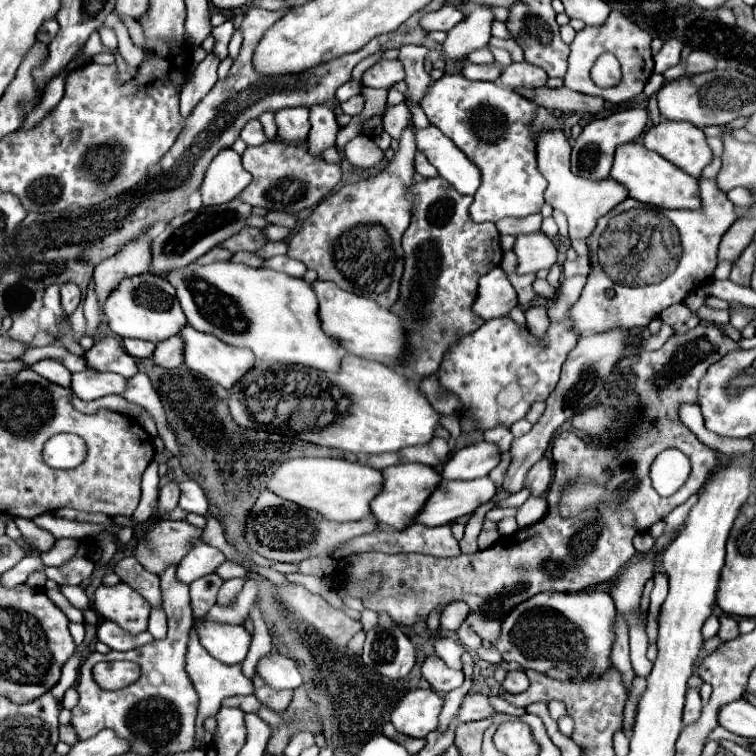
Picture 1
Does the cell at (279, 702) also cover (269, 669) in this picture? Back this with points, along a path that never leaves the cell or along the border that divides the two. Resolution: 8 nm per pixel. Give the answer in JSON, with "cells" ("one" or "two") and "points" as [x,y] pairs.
{"cells":"two","points":[[257,674],[259,675],[259,678],[264,679],[265,684],[268,684],[272,689],[275,689],[276,691],[293,690]]}

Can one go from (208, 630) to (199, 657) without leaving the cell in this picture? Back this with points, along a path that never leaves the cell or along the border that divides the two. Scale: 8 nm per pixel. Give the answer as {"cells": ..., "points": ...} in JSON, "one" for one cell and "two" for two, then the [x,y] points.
{"cells":"two","points":[[196,626],[200,643],[210,652],[210,655],[212,655],[212,657],[219,659],[222,663],[226,663],[226,665],[241,664]]}

